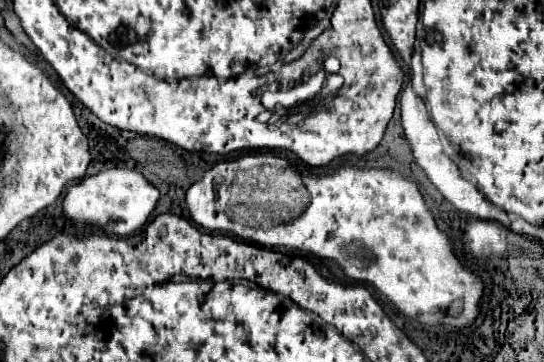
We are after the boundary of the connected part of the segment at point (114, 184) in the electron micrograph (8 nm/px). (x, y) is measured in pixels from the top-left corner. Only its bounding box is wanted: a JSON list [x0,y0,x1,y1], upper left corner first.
[64,169,160,237]

